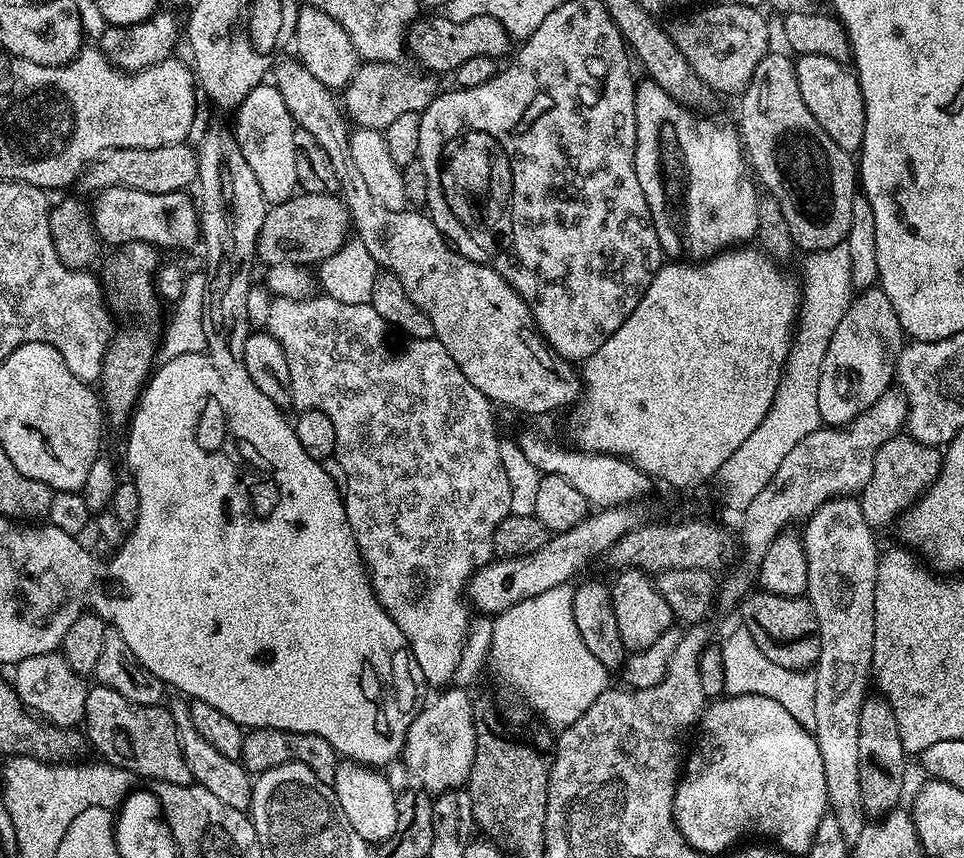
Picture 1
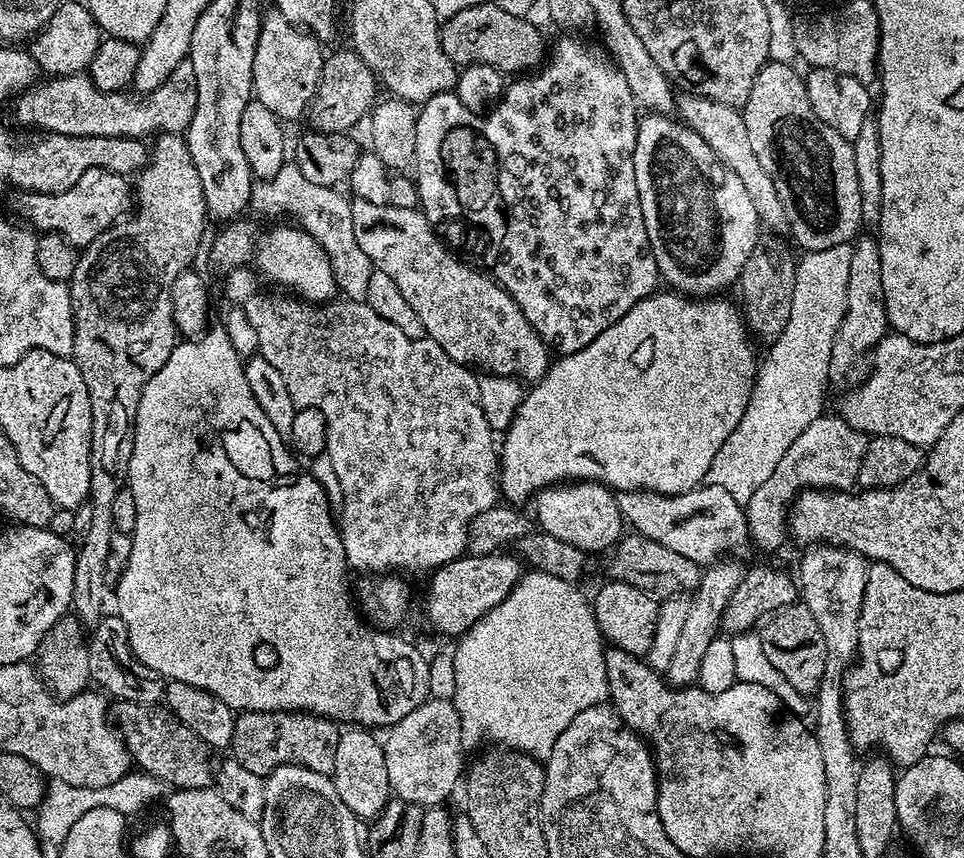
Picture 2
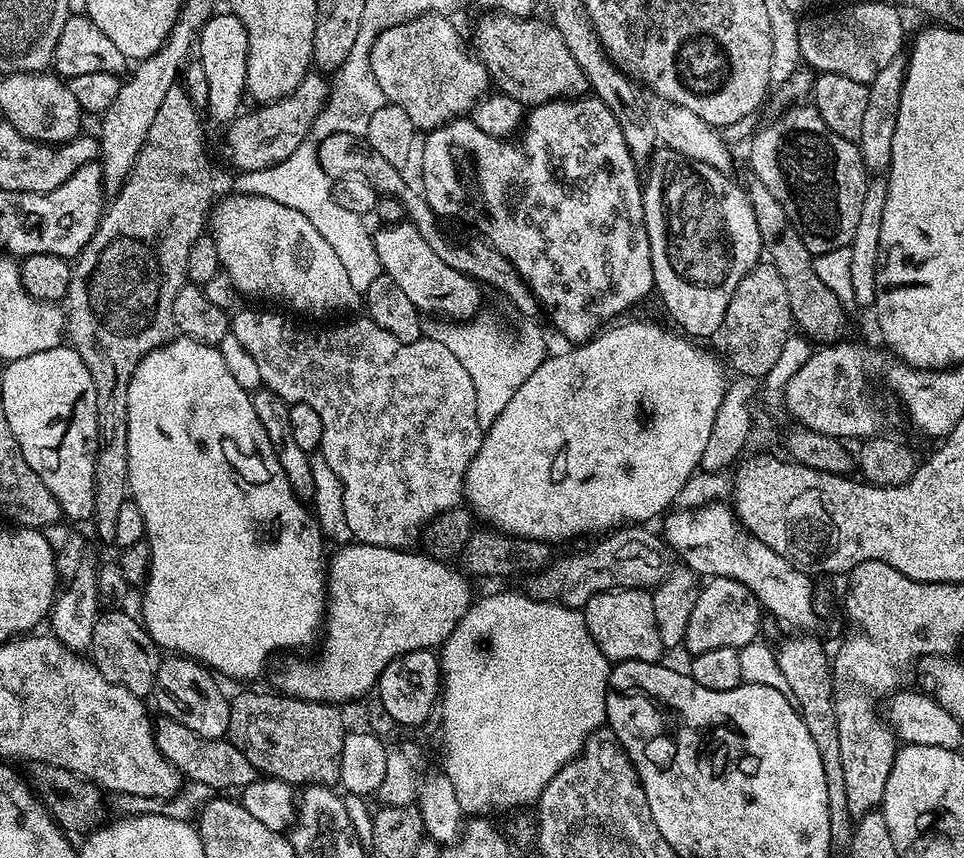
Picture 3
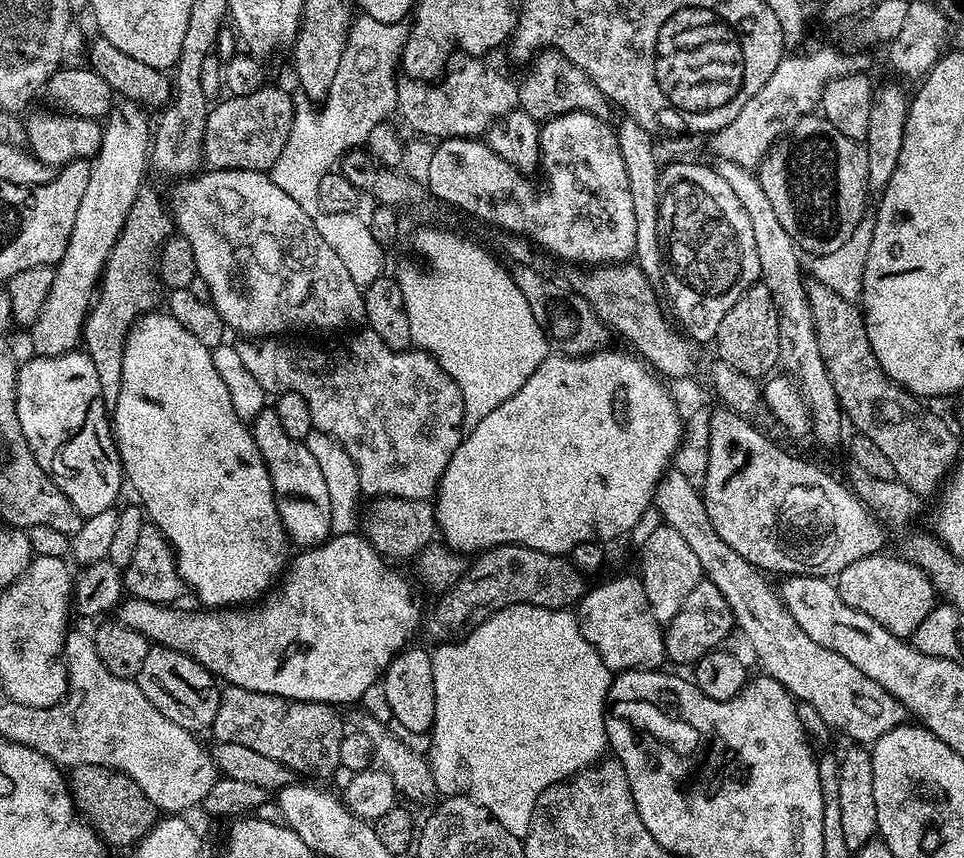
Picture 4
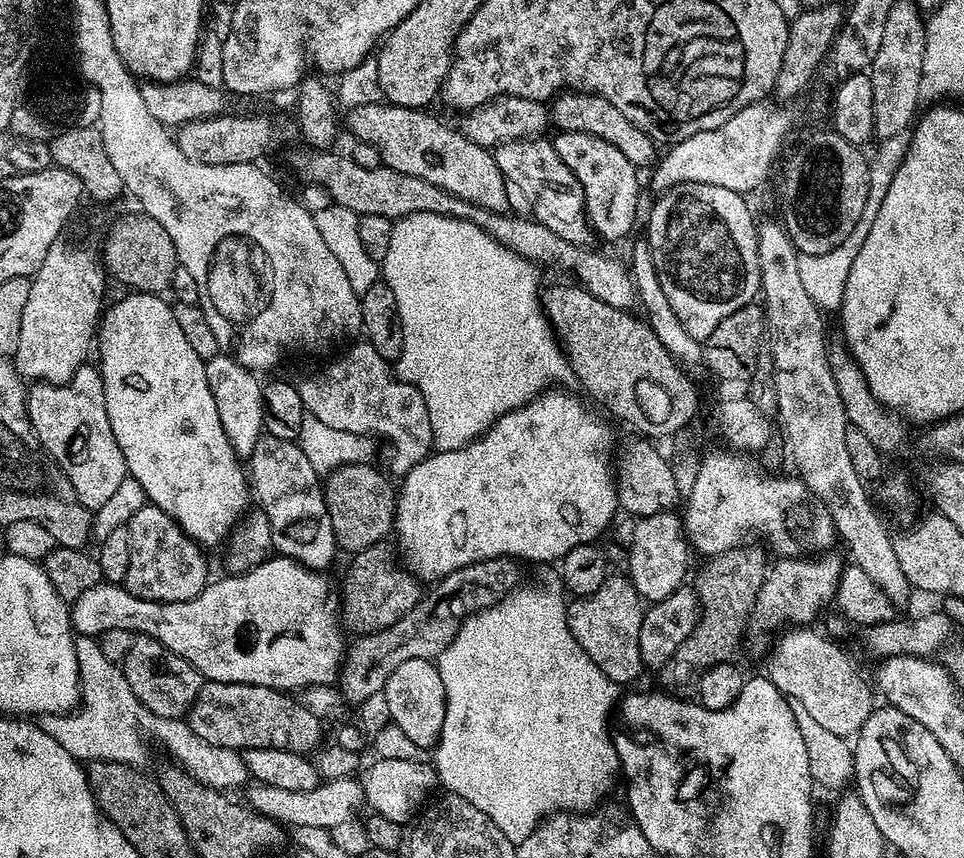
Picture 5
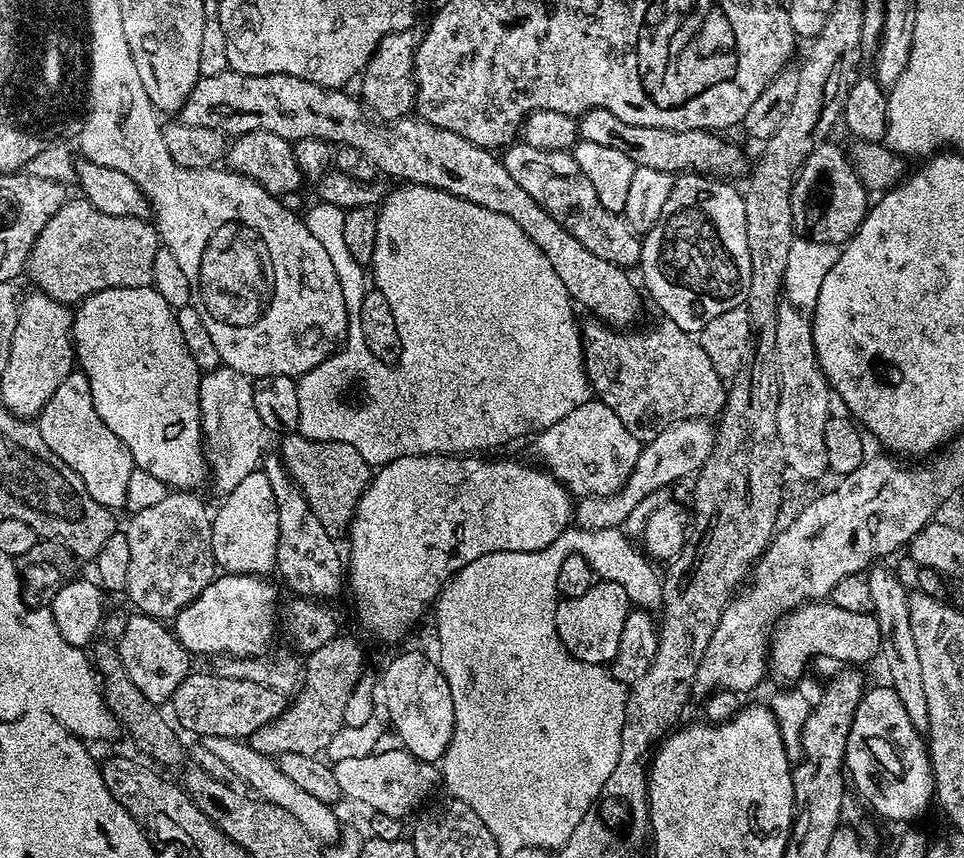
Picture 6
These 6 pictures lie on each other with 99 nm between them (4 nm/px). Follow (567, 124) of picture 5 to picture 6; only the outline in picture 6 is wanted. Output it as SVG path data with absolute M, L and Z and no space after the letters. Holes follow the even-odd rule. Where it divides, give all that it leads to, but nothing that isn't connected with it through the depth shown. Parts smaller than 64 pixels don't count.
M595 108L579 117L578 127L580 140L613 147L626 155L626 158L630 158L638 168L662 170L673 176L692 171L698 174L718 172L724 178L738 176L744 170L743 152L710 130L670 131L660 127L634 126L601 108Z

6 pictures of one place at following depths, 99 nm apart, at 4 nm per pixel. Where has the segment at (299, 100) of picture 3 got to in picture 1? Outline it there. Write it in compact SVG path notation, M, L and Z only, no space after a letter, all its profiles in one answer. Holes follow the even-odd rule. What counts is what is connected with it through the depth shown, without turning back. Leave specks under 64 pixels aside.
M374 60L359 65L353 74L342 96L342 104L346 109L346 116L353 125L361 128L385 129L390 122L396 121L401 114L421 113L430 106L430 102L441 91L437 77L432 74L415 76L412 72L400 68L399 63L387 60Z

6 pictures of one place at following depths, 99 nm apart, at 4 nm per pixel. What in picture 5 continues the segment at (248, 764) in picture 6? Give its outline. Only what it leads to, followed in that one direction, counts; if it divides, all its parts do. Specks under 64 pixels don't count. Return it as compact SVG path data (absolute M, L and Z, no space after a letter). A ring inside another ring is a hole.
M76 636L76 657L78 658L78 670L80 671L80 703L78 707L66 712L62 716L46 716L39 721L42 730L62 746L62 750L70 750L70 754L75 760L87 762L89 760L109 760L110 762L122 762L133 766L143 765L143 760L148 756L148 748L144 743L147 740L157 740L170 755L173 756L175 763L184 771L194 777L198 782L202 782L211 788L221 790L232 790L247 785L250 777L244 757L235 748L223 748L214 746L206 742L206 738L198 738L194 730L190 730L187 719L177 718L171 720L165 716L155 716L149 708L130 690L130 682L126 682L126 674L120 664L110 662L106 654L102 654L102 646L99 639L95 636Z

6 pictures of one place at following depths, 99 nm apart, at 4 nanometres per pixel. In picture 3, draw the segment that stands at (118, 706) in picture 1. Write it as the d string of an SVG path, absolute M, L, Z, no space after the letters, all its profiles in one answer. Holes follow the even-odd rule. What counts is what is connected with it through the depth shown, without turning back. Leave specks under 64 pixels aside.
M160 718L155 721L156 745L158 750L170 763L180 771L181 777L187 778L193 784L205 784L213 790L220 788L236 788L242 790L250 786L258 778L256 768L250 764L246 754L238 750L227 738L222 740L207 740L194 730L182 726L182 722Z

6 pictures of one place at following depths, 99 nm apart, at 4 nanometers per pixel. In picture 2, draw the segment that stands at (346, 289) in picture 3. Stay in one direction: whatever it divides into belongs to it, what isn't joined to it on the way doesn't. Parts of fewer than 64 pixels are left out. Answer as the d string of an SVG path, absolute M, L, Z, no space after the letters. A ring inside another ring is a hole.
M300 226L272 228L261 240L259 237L254 260L256 264L260 263L258 272L265 281L273 280L274 283L281 284L284 287L281 289L291 290L301 300L327 304L337 299L336 278L326 250Z

